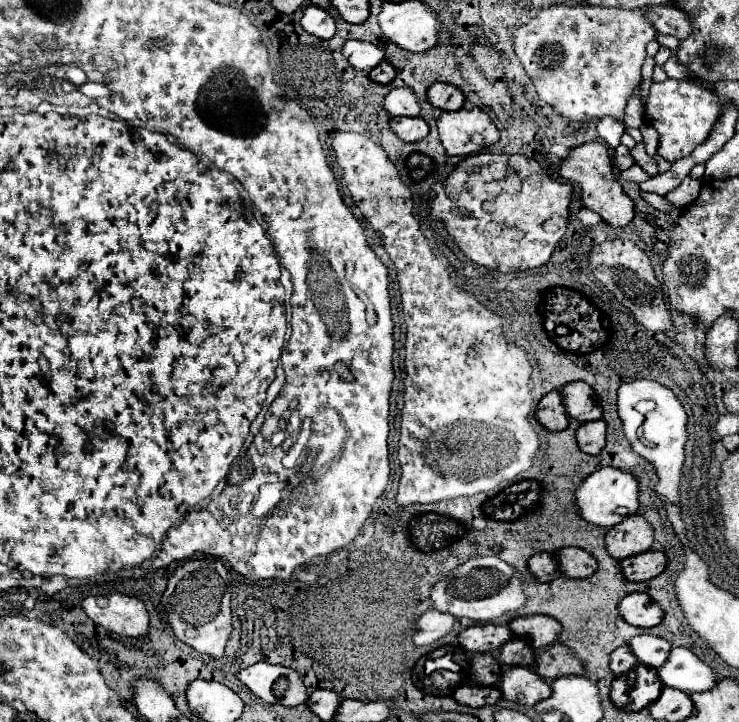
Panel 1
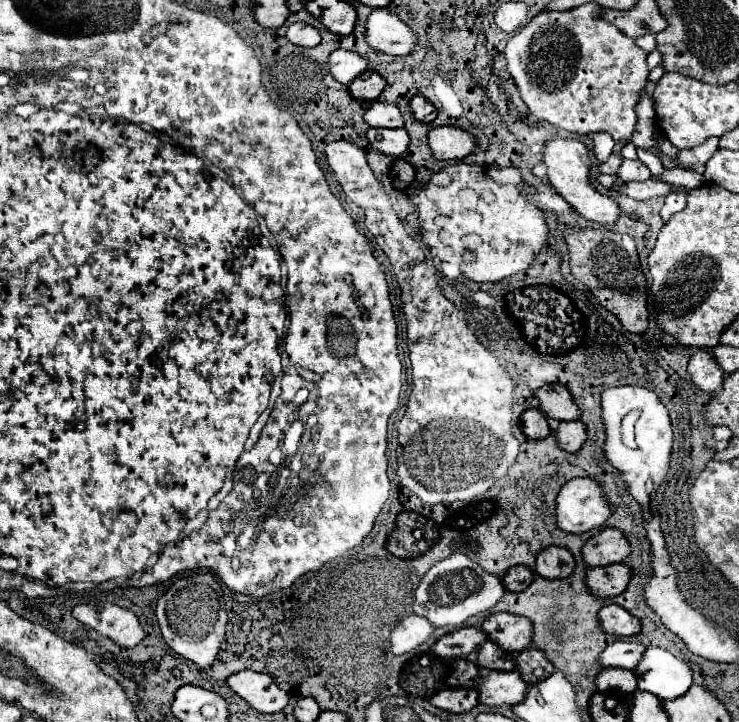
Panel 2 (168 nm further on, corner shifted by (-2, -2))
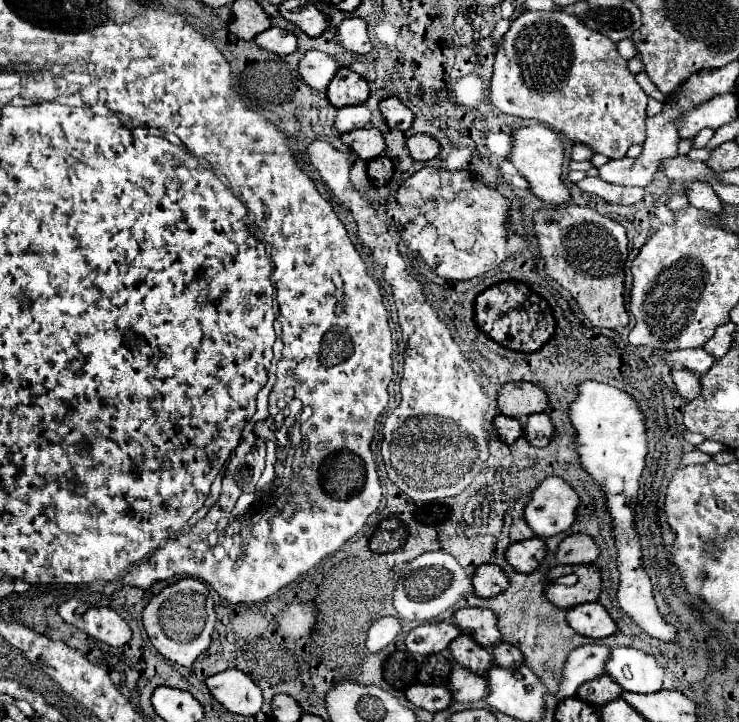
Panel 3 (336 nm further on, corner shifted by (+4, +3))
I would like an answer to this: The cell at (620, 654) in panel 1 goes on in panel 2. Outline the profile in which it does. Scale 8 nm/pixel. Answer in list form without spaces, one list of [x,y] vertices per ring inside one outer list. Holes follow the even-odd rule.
[[[602,670],[598,674],[598,692],[616,692],[616,694],[632,694],[638,686],[634,682],[634,670]]]

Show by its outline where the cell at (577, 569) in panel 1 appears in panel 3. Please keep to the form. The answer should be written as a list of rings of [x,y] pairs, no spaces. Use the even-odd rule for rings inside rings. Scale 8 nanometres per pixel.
[[[534,537],[528,541],[512,543],[506,549],[506,561],[518,571],[518,573],[530,573],[534,571],[546,555],[546,545],[542,539]]]

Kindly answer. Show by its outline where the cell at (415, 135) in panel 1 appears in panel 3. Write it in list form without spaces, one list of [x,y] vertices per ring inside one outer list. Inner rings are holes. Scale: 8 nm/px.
[[[356,129],[356,131],[348,131],[348,133],[342,133],[340,139],[342,139],[342,143],[348,149],[352,149],[364,161],[370,161],[372,157],[382,155],[382,151],[386,147],[382,133],[376,131],[376,129]]]

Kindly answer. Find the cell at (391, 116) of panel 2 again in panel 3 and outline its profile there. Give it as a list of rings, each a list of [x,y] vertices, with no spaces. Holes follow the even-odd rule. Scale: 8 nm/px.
[[[366,105],[338,109],[336,119],[334,119],[334,125],[340,133],[352,131],[352,129],[362,129],[362,127],[366,127],[366,123],[370,123],[370,111]]]

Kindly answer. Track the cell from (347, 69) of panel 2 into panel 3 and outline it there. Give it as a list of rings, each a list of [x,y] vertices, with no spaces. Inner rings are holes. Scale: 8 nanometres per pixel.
[[[306,51],[298,63],[298,75],[314,91],[324,91],[336,71],[338,63],[320,51]]]

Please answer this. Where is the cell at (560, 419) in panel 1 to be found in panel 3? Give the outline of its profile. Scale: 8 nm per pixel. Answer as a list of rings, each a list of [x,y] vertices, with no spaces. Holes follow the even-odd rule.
[[[496,415],[494,417],[494,427],[496,427],[496,433],[498,433],[500,441],[504,441],[508,445],[514,443],[518,437],[522,437],[522,425],[514,417]]]

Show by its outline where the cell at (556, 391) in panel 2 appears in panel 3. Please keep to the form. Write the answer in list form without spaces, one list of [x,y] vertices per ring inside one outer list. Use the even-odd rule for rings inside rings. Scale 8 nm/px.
[[[526,381],[522,383],[506,383],[498,389],[498,411],[512,417],[526,417],[538,411],[544,411],[548,405],[546,393],[540,391],[536,385]]]

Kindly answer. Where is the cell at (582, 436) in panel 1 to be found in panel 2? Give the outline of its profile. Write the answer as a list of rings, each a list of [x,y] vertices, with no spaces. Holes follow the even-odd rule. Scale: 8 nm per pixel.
[[[580,420],[576,422],[560,422],[560,428],[556,430],[558,446],[566,452],[578,452],[582,448],[582,442],[586,442],[586,428]]]

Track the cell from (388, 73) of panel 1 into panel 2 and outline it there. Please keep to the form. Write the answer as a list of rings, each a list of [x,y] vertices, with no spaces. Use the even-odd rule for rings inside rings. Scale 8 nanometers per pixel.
[[[366,70],[364,74],[360,74],[350,82],[350,94],[356,100],[378,100],[384,86],[386,86],[386,80],[378,72]]]

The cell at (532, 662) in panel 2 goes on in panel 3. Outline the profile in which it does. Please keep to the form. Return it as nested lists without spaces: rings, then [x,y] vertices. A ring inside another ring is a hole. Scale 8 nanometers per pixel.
[[[500,641],[500,643],[496,643],[492,647],[492,661],[494,661],[494,665],[516,669],[516,667],[520,667],[524,663],[524,657],[516,647],[512,647],[510,643]]]

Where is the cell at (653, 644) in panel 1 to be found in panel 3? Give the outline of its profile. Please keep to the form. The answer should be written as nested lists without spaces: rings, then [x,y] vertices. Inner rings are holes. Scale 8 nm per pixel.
[[[584,645],[574,649],[564,663],[564,673],[560,689],[556,691],[556,699],[564,701],[568,697],[574,697],[576,689],[582,683],[604,675],[604,661],[608,659],[608,653],[610,649],[604,645]]]

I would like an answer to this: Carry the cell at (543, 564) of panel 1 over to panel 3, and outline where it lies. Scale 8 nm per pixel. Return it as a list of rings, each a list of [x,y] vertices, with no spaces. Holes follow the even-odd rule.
[[[480,565],[472,575],[476,597],[494,597],[508,587],[508,577],[496,565]]]

